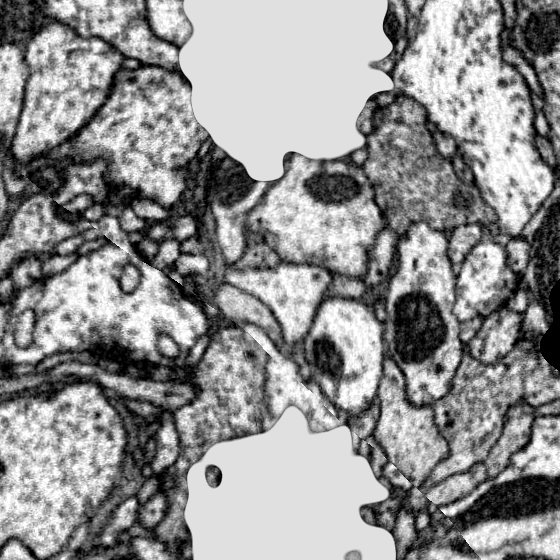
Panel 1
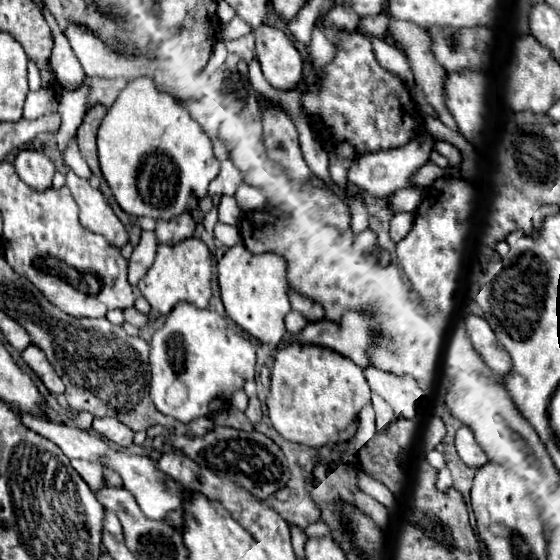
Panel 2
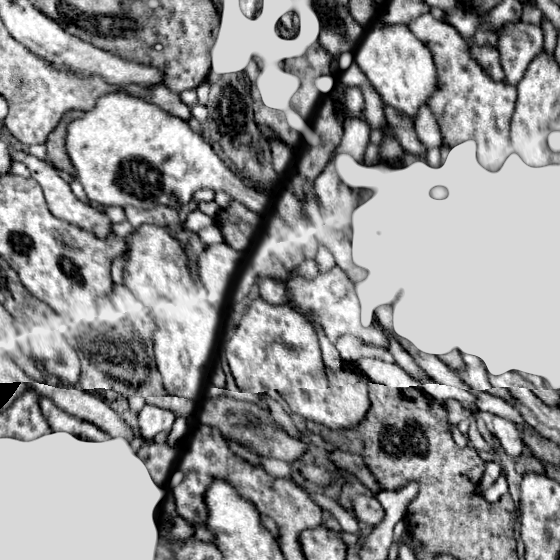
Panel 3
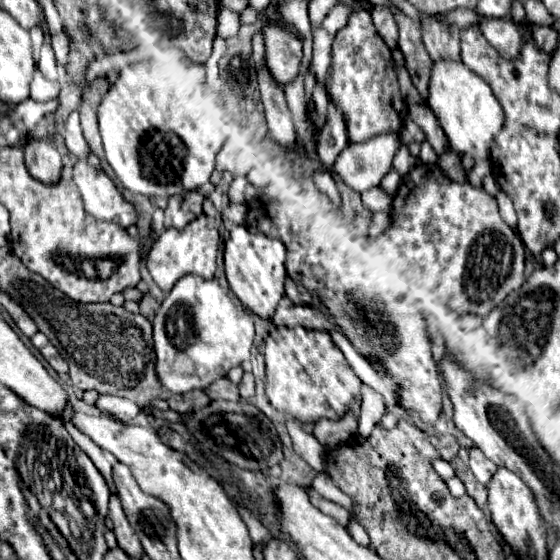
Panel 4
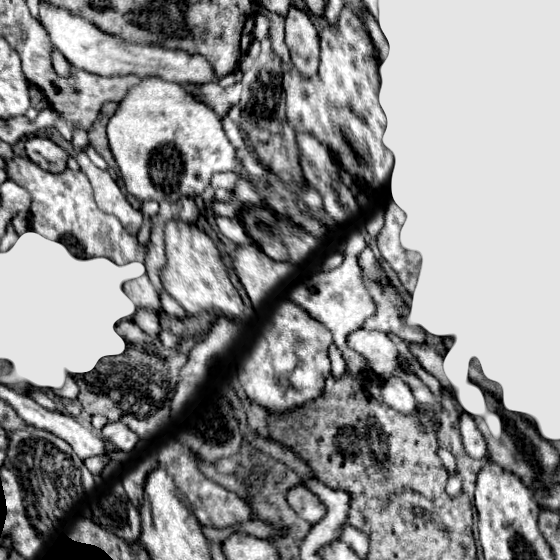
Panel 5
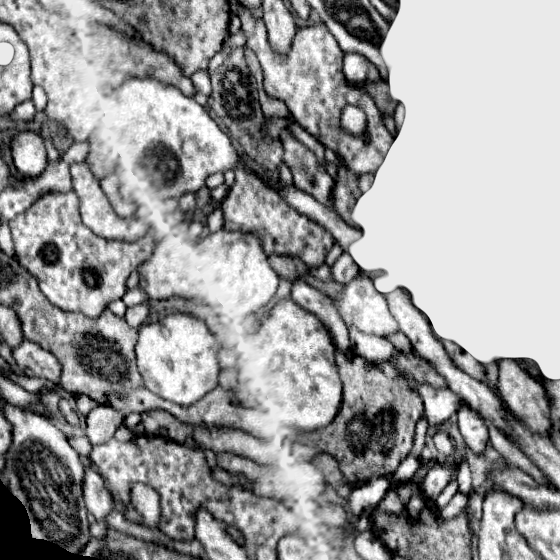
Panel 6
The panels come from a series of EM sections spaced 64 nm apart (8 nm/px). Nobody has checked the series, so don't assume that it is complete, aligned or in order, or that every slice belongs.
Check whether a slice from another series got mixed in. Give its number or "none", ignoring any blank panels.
1

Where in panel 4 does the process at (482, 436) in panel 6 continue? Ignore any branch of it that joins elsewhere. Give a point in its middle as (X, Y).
(483, 469)

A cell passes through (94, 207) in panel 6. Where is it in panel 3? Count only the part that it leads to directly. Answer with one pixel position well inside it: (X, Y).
(64, 204)

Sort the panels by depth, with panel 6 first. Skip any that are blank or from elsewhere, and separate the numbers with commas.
6, 3, 5, 2, 4

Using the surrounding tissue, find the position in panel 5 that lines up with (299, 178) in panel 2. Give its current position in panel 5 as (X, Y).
(339, 208)

